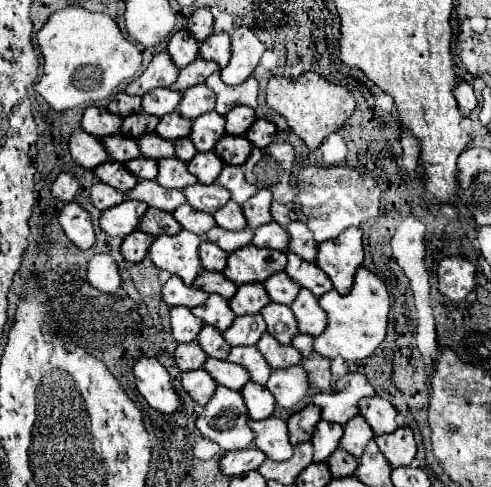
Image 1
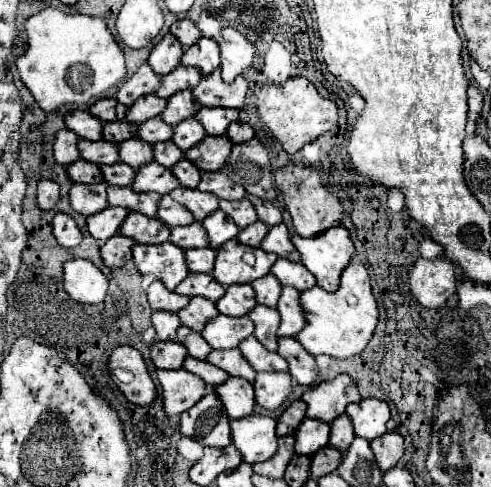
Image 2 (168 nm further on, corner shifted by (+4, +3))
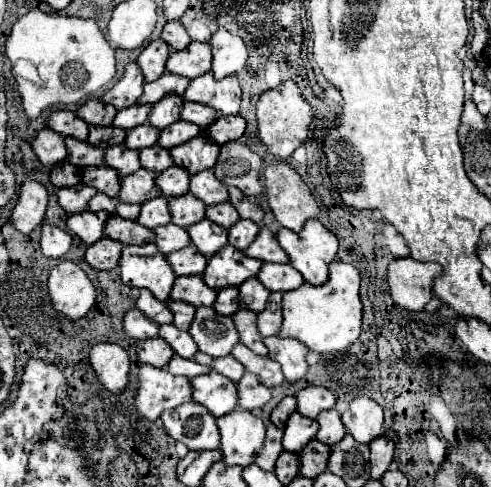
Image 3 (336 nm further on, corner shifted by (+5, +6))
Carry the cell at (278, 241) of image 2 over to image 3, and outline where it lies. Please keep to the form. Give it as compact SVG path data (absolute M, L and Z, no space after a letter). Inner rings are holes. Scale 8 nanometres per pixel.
M261 227L255 241L243 253L253 259L261 259L263 263L285 263L285 257L287 257L285 251L279 249L275 235L267 227Z

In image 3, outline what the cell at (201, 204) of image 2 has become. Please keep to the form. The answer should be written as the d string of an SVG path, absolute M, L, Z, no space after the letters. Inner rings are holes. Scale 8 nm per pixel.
M191 193L169 199L169 211L171 211L171 223L185 229L205 219L205 205L201 205L201 201Z

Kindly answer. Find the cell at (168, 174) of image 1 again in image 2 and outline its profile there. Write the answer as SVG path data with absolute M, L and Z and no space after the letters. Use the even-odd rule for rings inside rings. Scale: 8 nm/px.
M150 162L138 168L136 180L132 184L136 192L160 192L160 194L168 194L178 186L180 184L178 180L174 180L172 170L162 168L158 162Z

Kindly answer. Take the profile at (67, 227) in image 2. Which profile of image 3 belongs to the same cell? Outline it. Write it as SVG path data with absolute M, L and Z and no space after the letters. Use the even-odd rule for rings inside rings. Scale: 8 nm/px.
M43 225L41 229L41 253L49 259L63 257L71 247L71 235L55 225Z

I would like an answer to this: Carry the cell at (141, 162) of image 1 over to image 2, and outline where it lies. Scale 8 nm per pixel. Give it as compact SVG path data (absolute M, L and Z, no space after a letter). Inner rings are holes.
M110 164L110 166L100 166L104 180L108 184L118 184L118 186L130 186L134 182L134 168L130 168L128 164Z

